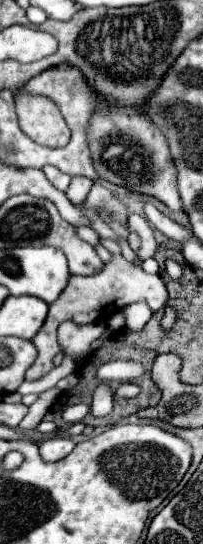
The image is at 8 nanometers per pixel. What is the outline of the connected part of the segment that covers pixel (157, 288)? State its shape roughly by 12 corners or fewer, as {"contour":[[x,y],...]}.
{"contour":[[121,255],[95,275],[71,275],[33,337],[37,361],[25,379],[53,369],[57,327],[109,319],[145,301],[167,305],[159,275]]}

